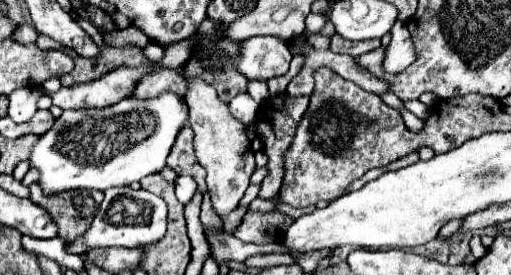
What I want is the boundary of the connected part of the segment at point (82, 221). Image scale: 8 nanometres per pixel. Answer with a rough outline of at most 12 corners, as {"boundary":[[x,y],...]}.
{"boundary":[[102,191],[42,197],[30,201],[46,209],[66,243],[82,237],[102,203]]}

